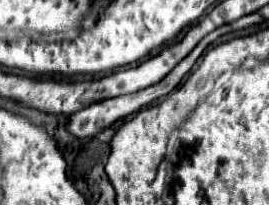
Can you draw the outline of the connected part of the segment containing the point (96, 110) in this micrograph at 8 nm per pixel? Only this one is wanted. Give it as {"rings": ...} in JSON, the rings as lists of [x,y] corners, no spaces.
{"rings":[[[243,17],[241,19],[237,19],[237,21],[233,21],[233,23],[227,23],[227,25],[223,25],[223,27],[219,27],[219,29],[215,29],[213,33],[209,33],[205,39],[201,39],[201,43],[199,43],[199,47],[197,49],[193,49],[183,61],[181,61],[181,65],[179,67],[175,67],[169,75],[165,75],[165,79],[161,79],[161,83],[155,83],[153,87],[147,87],[147,89],[143,89],[143,91],[137,91],[137,93],[131,93],[131,95],[121,95],[121,97],[113,97],[113,99],[105,99],[105,101],[99,101],[99,103],[93,103],[91,107],[85,107],[83,111],[79,111],[79,113],[75,113],[75,115],[71,115],[69,117],[69,121],[67,121],[67,131],[69,133],[73,133],[73,137],[77,137],[77,139],[87,139],[87,137],[95,137],[99,131],[103,131],[105,127],[109,127],[111,123],[115,123],[117,119],[123,119],[123,117],[127,117],[127,115],[131,115],[131,113],[137,113],[141,107],[147,107],[147,105],[151,105],[153,101],[157,101],[157,99],[161,99],[161,97],[165,97],[165,95],[169,95],[177,85],[179,85],[179,81],[191,71],[191,67],[195,65],[195,61],[199,59],[199,55],[205,51],[205,47],[207,45],[211,45],[217,37],[221,37],[221,35],[225,35],[225,33],[229,33],[229,31],[237,31],[237,29],[243,29],[243,27],[247,27],[247,25],[243,25]]]}

